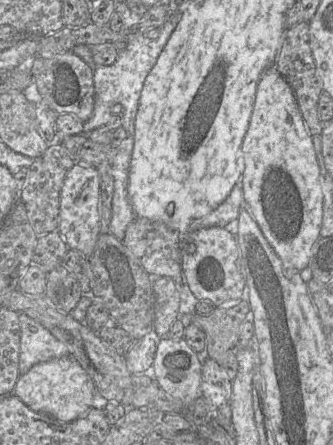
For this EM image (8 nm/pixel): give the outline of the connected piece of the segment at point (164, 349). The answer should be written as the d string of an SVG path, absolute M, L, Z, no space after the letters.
M161 339L153 362L155 380L168 395L191 404L201 393L201 367L197 354L182 339Z

